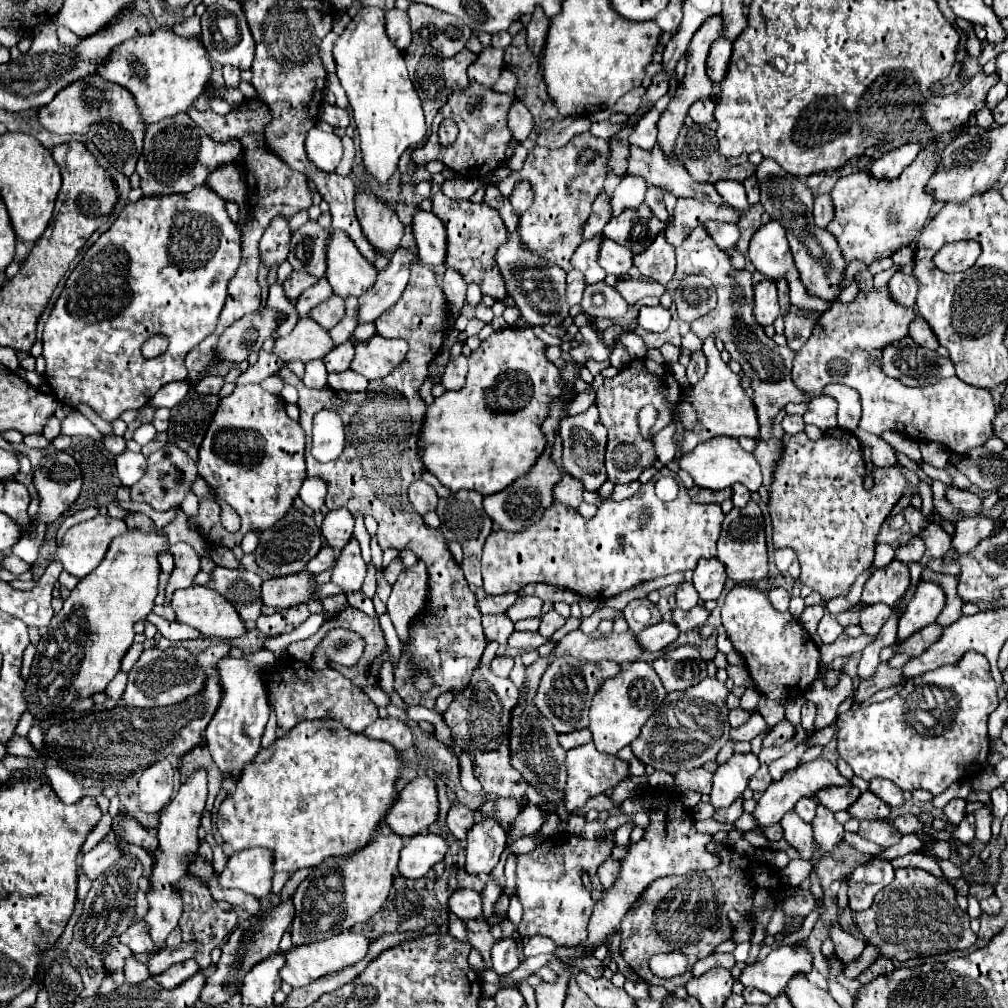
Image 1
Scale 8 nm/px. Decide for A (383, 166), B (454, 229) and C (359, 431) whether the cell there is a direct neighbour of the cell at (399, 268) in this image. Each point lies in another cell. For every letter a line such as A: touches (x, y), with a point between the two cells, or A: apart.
A: apart
B: apart
C: touches (402, 293)

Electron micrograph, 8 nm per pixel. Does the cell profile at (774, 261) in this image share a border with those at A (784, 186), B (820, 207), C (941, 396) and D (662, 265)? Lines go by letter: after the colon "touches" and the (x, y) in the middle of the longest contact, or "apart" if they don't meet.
A: touches (794, 265)
B: apart
C: touches (827, 310)
D: apart

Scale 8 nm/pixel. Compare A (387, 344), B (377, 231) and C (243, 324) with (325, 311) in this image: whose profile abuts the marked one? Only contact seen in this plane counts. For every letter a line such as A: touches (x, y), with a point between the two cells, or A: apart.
A: apart
B: apart
C: apart

